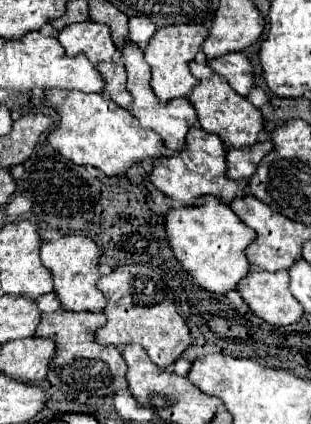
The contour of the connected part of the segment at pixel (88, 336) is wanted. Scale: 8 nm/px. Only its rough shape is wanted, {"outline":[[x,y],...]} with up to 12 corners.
{"outline":[[43,312],[47,380],[77,394],[125,388],[125,360],[93,340],[103,312]]}

